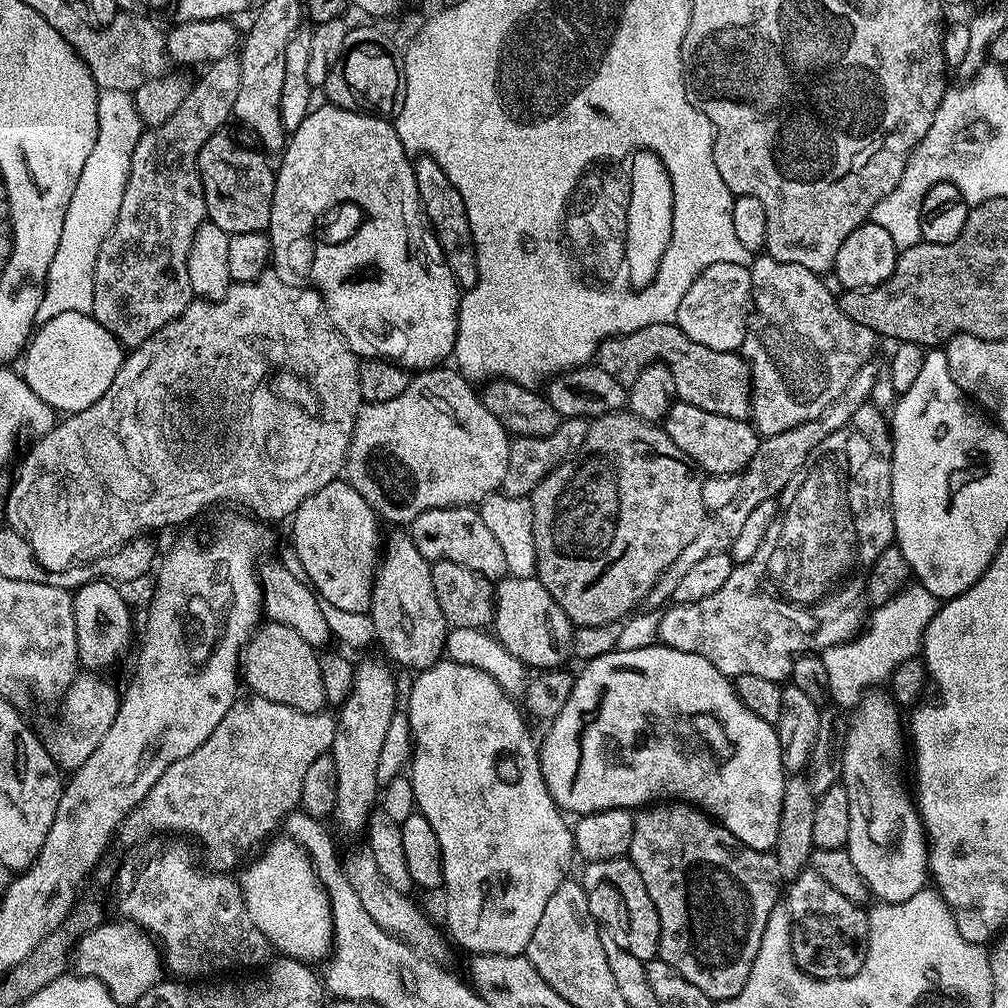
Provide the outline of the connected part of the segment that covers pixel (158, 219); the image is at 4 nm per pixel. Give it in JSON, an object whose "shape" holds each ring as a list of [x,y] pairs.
{"shape":[[[233,54],[221,60],[212,60],[203,69],[203,72],[204,77],[200,81],[197,79],[192,85],[192,91],[186,94],[186,102],[182,102],[182,106],[178,106],[178,110],[174,110],[174,114],[170,114],[170,118],[166,118],[166,122],[162,122],[162,126],[141,131],[130,162],[130,178],[126,182],[126,194],[122,194],[122,210],[118,210],[118,218],[114,222],[110,234],[106,234],[106,238],[98,250],[98,258],[94,262],[94,306],[91,310],[91,316],[104,326],[117,339],[119,344],[128,350],[146,342],[146,338],[150,338],[155,332],[162,330],[162,326],[174,322],[174,318],[183,314],[186,306],[191,304],[194,299],[190,286],[190,270],[188,269],[190,242],[194,240],[194,234],[198,230],[198,226],[202,226],[206,222],[208,214],[202,194],[198,154],[202,150],[202,146],[206,146],[206,138],[210,138],[215,132],[221,131],[225,127],[224,123],[228,119],[230,121],[233,119],[234,102],[238,102],[238,82],[242,82],[242,66],[240,65],[239,55]]]}

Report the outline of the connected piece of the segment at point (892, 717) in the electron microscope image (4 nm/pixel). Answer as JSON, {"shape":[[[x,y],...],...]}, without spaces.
{"shape":[[[869,690],[861,698],[851,717],[846,750],[842,754],[842,782],[846,786],[846,794],[850,794],[850,838],[846,851],[850,854],[854,867],[858,869],[858,874],[862,874],[869,893],[877,901],[897,904],[925,891],[927,884],[924,883],[929,883],[928,839],[924,834],[924,823],[920,821],[920,813],[916,811],[913,797],[909,793],[907,796],[888,773],[888,763],[898,759],[903,752],[905,755],[906,728],[902,723],[902,716],[900,720],[901,709],[887,691],[880,691]]]}

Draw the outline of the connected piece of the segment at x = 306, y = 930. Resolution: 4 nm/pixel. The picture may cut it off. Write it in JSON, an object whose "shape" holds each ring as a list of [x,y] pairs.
{"shape":[[[279,838],[273,844],[263,845],[264,853],[238,876],[240,894],[244,898],[244,910],[250,918],[253,929],[277,948],[281,957],[300,960],[312,966],[315,960],[323,961],[332,947],[332,911],[328,892],[316,877],[316,871],[307,852],[294,840]]]}

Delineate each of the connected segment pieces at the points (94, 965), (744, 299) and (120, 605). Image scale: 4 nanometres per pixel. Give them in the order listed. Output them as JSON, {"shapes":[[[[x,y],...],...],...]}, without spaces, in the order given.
{"shapes":[[[[101,922],[96,928],[91,928],[76,941],[71,953],[70,960],[75,971],[81,976],[93,976],[103,982],[110,990],[114,1002],[121,1006],[134,1006],[154,985],[159,984],[162,979],[162,953],[157,941],[149,936],[143,928],[136,927],[131,922],[120,922],[124,924],[108,924]]],[[[714,262],[686,290],[686,298],[678,306],[674,323],[686,338],[694,338],[710,350],[735,352],[743,349],[744,338],[750,332],[750,301],[752,299],[752,269],[746,264]]],[[[97,578],[72,592],[74,626],[78,630],[78,654],[85,669],[108,668],[131,644],[133,647],[132,612],[119,591],[123,592],[113,581]]]]}

